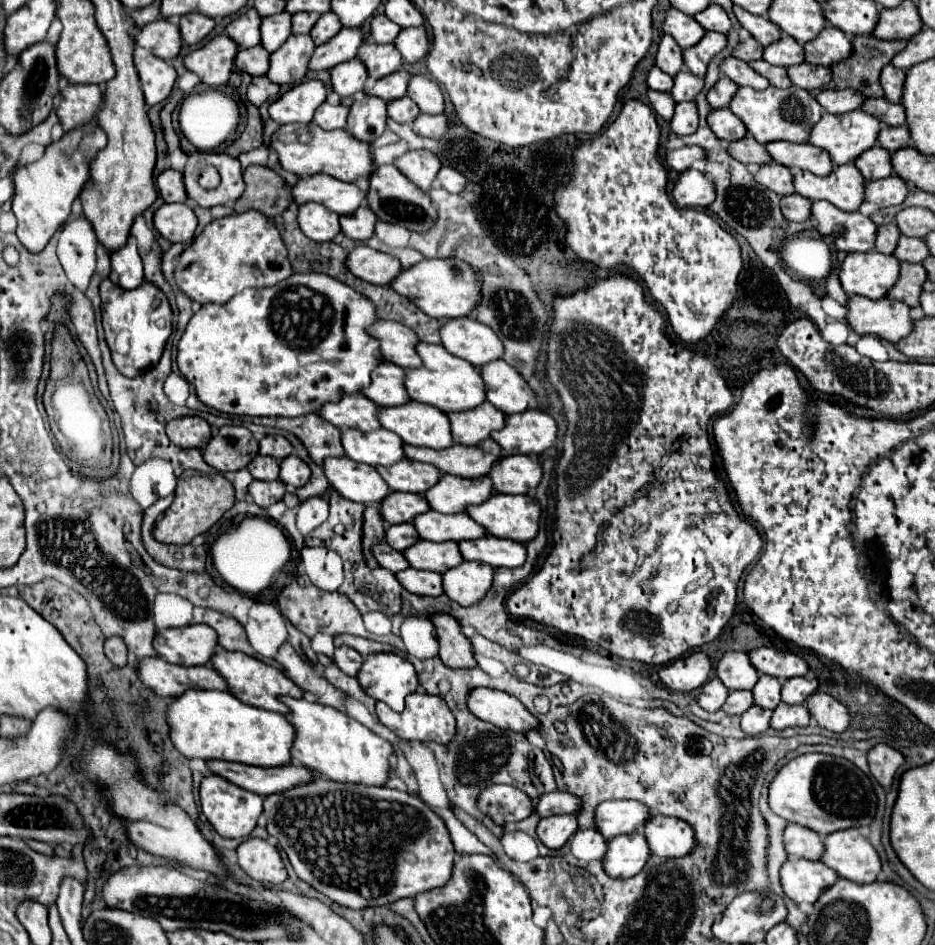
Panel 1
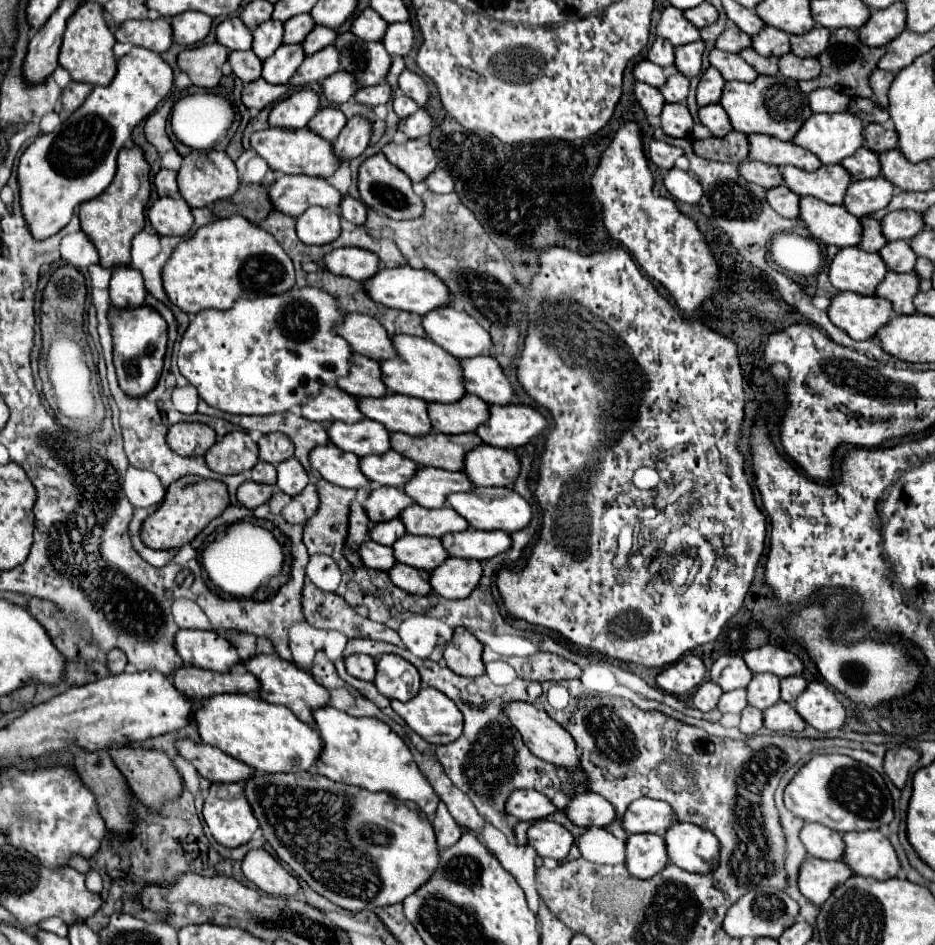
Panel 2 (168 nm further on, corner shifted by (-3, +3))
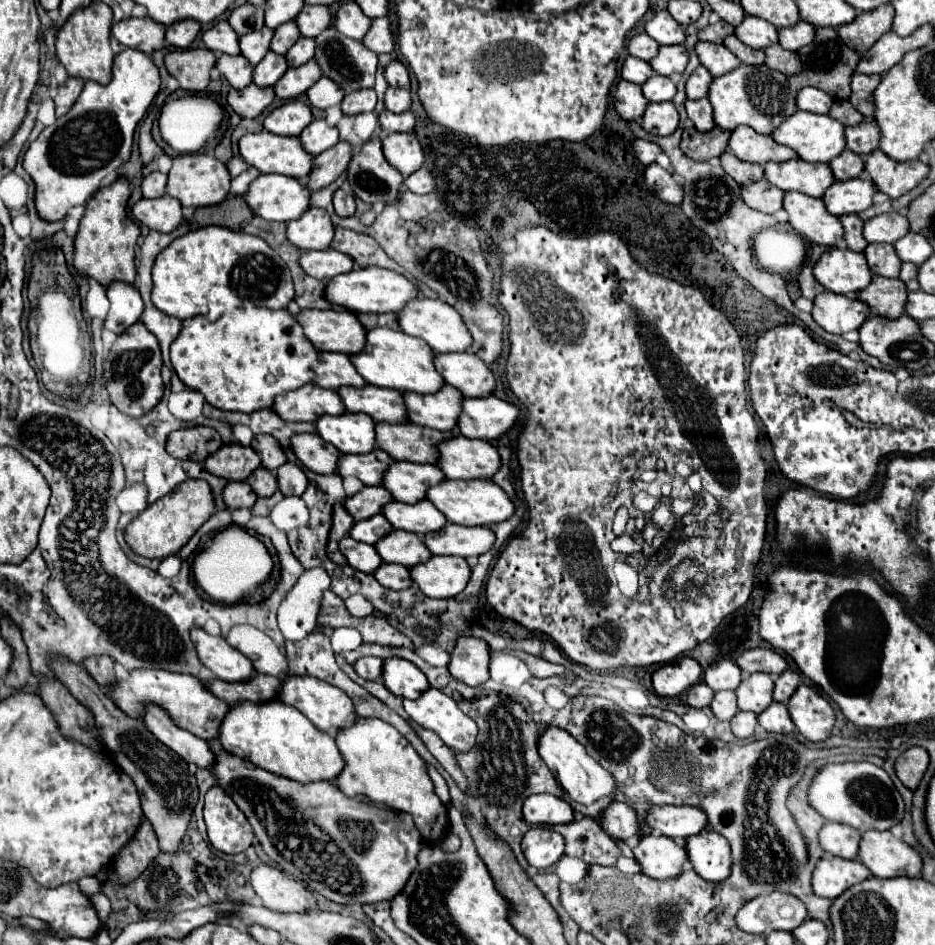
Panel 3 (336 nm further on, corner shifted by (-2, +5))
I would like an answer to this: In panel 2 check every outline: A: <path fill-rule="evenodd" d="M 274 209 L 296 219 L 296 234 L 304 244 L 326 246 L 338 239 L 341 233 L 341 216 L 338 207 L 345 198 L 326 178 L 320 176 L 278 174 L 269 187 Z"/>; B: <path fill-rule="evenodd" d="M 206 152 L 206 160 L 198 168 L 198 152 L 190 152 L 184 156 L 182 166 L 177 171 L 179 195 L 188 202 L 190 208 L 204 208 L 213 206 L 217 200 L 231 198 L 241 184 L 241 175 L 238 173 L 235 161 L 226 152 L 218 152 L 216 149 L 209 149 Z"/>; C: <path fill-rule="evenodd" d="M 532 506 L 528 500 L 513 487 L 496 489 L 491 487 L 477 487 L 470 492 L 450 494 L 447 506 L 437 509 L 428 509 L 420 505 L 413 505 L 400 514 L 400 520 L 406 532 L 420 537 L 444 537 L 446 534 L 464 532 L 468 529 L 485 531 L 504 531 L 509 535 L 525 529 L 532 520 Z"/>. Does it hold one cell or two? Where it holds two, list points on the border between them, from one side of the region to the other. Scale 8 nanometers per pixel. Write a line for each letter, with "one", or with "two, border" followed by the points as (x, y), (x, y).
A: two, border (337, 208), (311, 205), (295, 218)
B: one
C: two, border (447, 505), (455, 509), (466, 520), (469, 528)

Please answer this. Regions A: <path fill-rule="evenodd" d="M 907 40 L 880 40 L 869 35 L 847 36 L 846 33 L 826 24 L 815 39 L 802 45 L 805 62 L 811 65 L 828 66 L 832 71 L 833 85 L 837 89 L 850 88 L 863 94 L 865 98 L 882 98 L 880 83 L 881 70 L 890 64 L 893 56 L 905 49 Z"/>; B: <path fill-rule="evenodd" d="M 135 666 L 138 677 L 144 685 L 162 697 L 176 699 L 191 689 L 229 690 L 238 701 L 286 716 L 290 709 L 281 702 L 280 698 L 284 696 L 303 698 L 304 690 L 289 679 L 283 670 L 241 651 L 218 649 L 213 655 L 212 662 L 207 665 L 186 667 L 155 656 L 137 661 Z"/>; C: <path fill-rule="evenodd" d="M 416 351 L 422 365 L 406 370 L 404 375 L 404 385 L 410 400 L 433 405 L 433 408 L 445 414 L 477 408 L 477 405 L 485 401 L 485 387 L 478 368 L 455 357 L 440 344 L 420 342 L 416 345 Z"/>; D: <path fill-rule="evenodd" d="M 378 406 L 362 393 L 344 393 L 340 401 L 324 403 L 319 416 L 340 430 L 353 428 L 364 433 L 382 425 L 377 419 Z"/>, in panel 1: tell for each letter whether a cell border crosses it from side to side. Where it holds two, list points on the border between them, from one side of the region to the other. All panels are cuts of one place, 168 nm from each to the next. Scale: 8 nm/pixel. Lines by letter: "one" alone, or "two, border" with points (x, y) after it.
A: two, border (851, 37), (850, 53), (845, 59), (839, 60), (830, 68)
B: two, border (211, 663), (225, 681), (227, 689)
C: one
D: one

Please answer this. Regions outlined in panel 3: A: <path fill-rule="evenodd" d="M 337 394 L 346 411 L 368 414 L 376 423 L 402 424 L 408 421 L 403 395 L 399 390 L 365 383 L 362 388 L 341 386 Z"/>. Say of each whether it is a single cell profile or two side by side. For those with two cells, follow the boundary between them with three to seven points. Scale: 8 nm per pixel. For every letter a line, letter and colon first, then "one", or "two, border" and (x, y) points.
A: one

